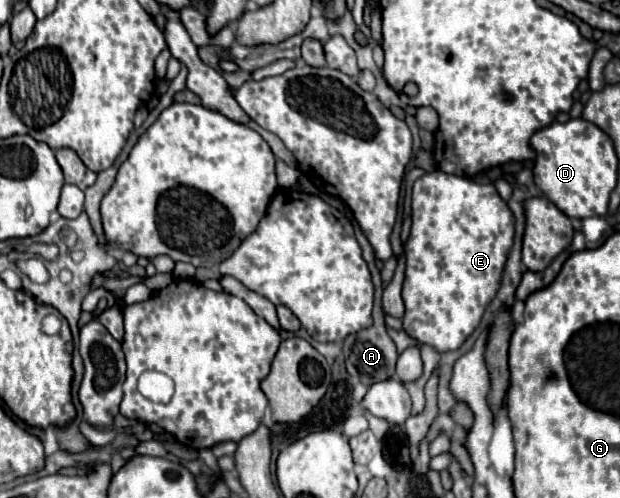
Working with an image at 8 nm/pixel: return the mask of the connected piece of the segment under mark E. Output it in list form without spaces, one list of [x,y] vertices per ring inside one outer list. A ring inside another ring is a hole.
[[[433,170],[413,184],[411,219],[411,234],[405,242],[403,330],[417,342],[433,346],[437,352],[451,352],[461,348],[473,334],[487,304],[499,290],[507,254],[513,246],[515,218],[493,184],[479,184],[469,178]]]

